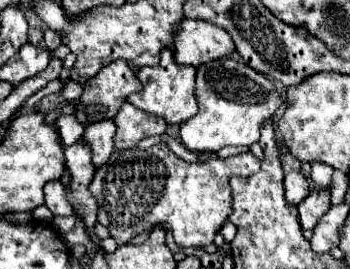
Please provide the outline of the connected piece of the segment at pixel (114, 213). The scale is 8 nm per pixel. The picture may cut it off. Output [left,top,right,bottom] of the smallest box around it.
[92,144,260,248]

